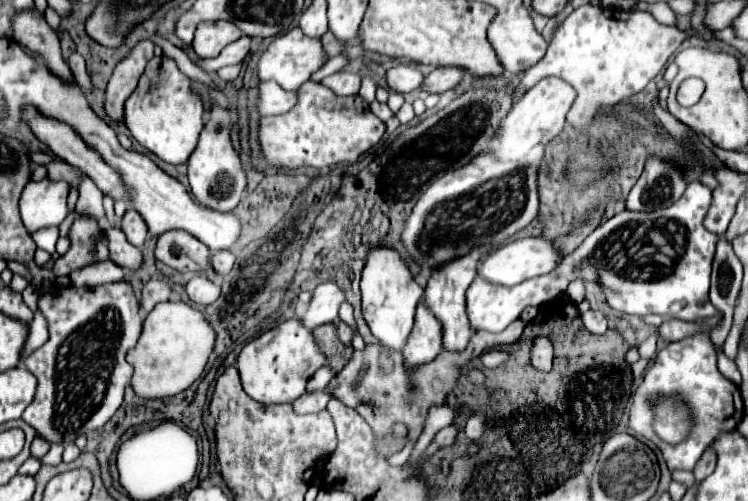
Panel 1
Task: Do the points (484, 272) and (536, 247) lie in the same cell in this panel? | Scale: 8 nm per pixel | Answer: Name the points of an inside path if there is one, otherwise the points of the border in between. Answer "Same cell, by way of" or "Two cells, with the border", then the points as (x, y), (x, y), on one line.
Same cell, by way of (512, 261)

